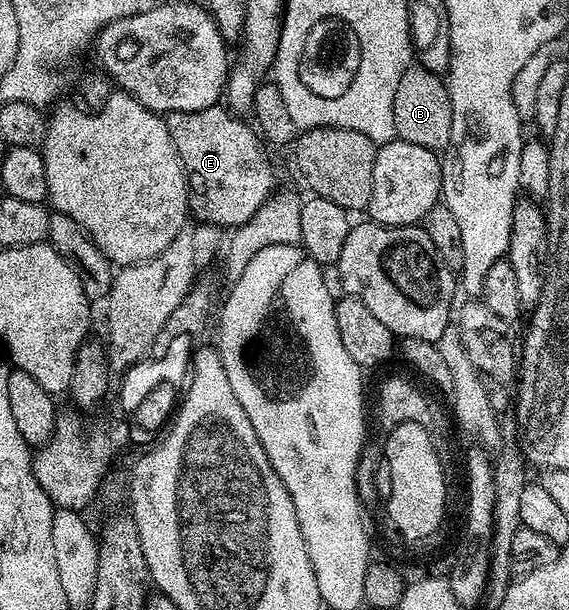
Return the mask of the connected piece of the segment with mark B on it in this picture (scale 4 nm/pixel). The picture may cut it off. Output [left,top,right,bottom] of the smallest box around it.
[395,65,451,152]

